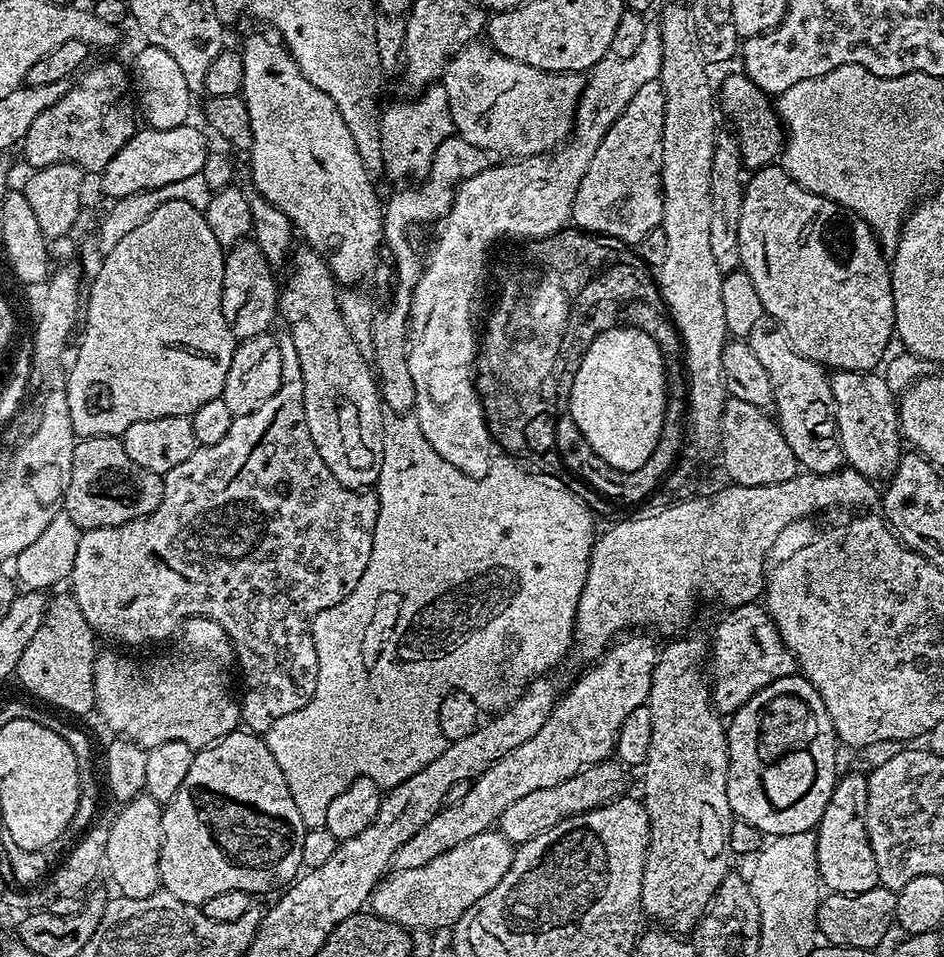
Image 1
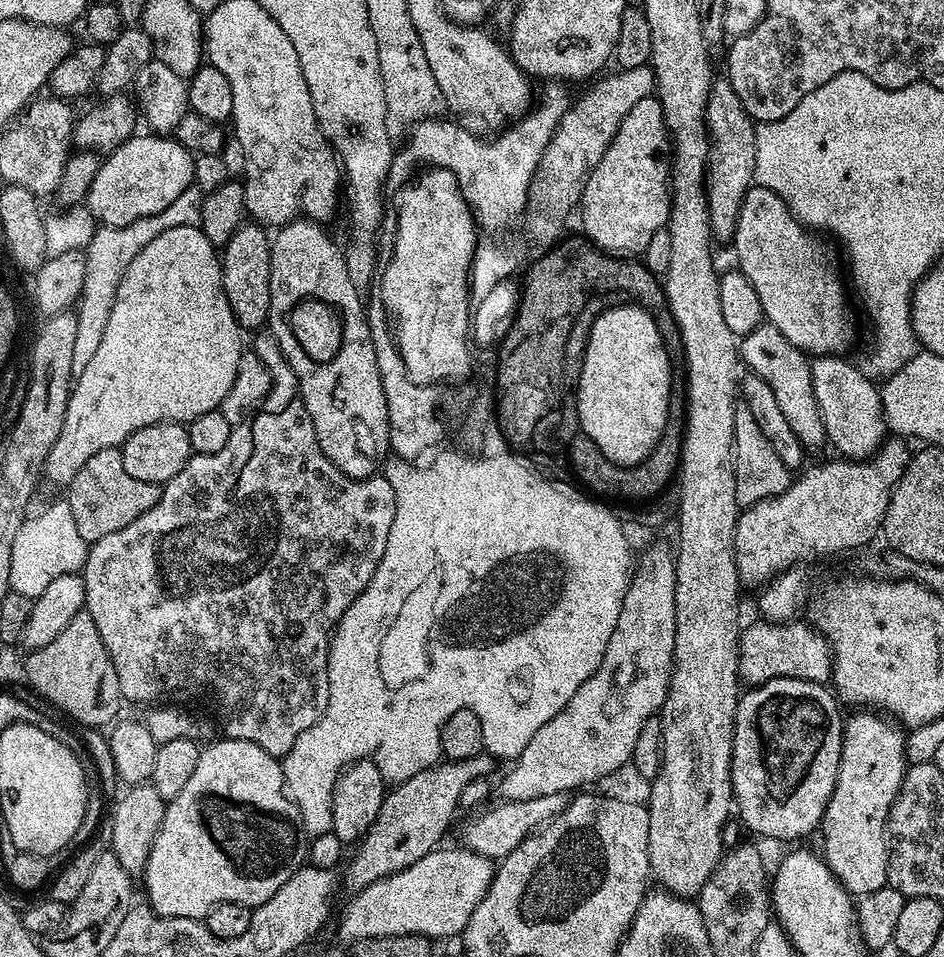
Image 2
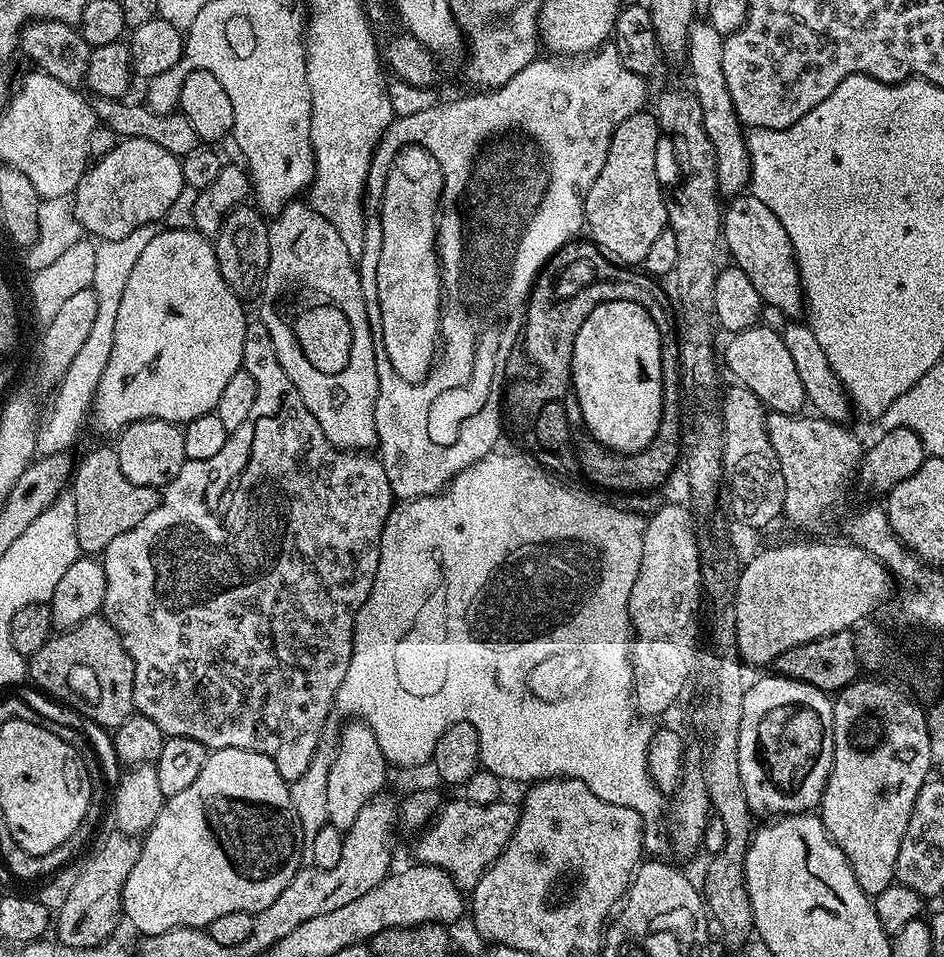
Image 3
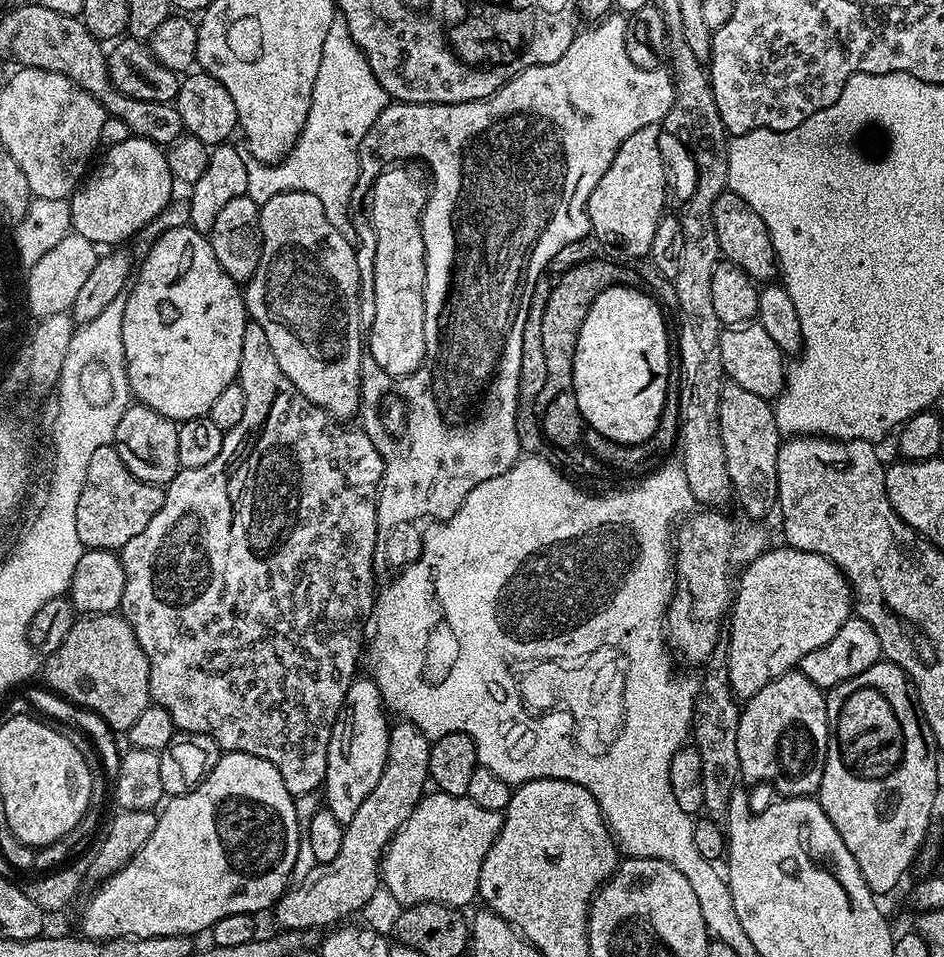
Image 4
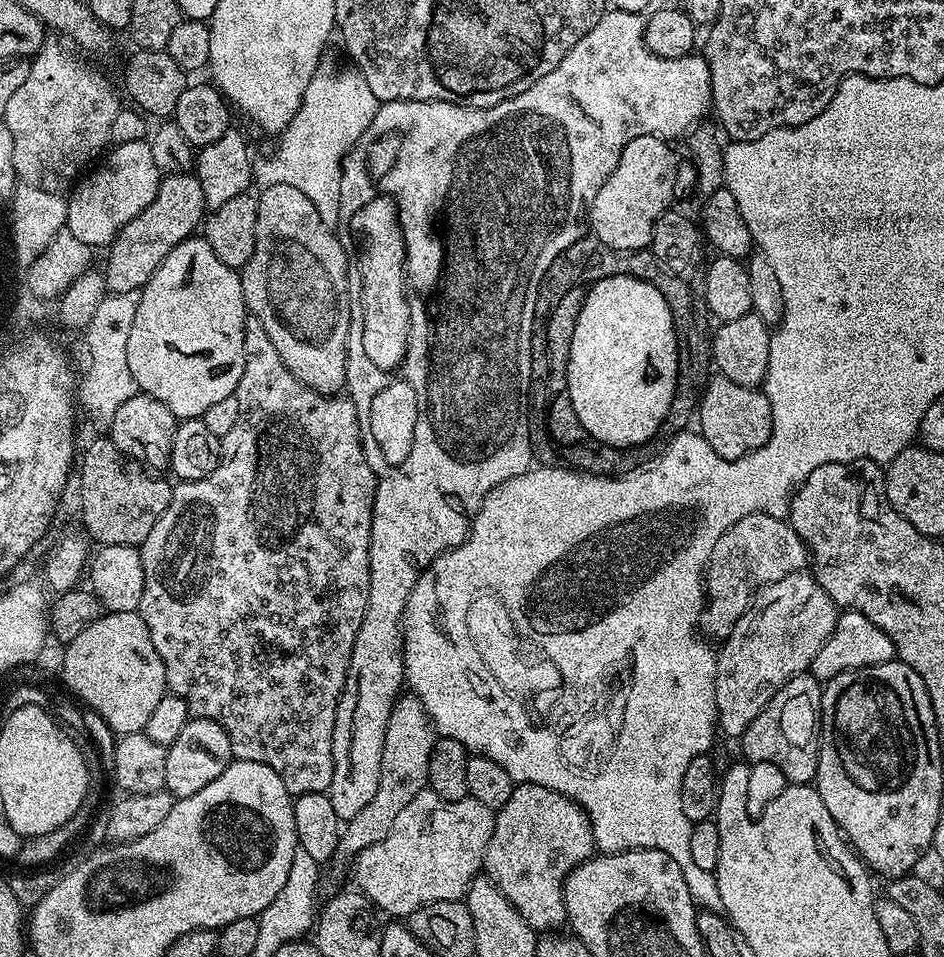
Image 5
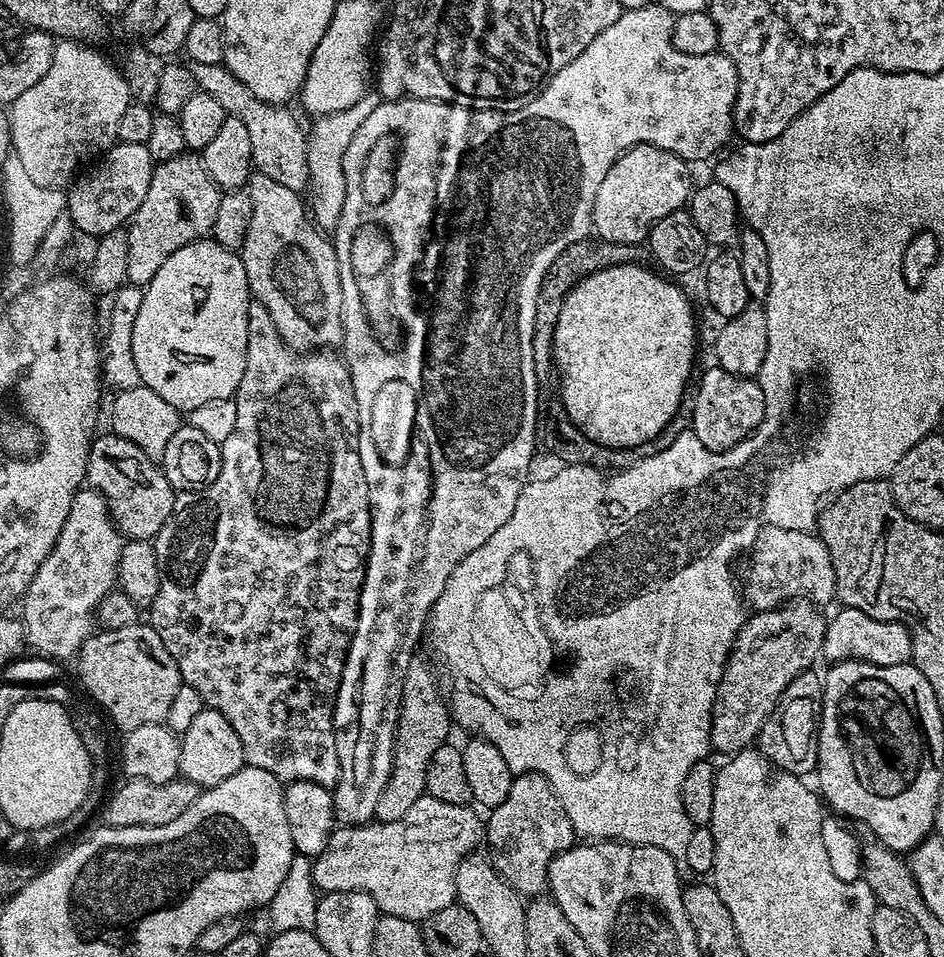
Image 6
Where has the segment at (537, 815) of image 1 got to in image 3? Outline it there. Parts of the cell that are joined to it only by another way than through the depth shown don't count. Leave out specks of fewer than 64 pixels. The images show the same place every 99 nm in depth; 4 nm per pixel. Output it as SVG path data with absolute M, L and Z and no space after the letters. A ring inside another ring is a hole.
M457 798L443 805L431 824L419 833L415 859L449 872L461 890L475 888L486 868L498 859L510 842L520 821L519 807L507 802L478 806L469 800Z

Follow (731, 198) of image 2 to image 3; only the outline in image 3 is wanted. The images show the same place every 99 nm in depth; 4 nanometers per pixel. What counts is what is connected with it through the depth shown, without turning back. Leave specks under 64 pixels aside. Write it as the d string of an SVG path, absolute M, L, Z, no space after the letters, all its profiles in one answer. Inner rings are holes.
M706 18L693 19L688 31L688 51L686 65L692 75L690 90L702 106L702 120L710 142L714 142L714 154L718 162L719 195L724 198L735 198L749 187L752 179L752 163L748 157L748 138L745 125L741 124L734 110L734 98L730 98L730 88L726 86L726 74L722 74L722 46L724 36L714 30Z

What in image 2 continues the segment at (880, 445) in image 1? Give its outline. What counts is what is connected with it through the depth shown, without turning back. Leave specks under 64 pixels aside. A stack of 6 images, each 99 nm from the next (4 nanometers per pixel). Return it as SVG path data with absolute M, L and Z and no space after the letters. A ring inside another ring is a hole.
M843 355L817 356L811 361L812 369L810 378L814 384L814 398L818 398L818 410L822 414L824 434L829 445L837 448L841 457L850 460L866 460L879 452L880 445L886 439L884 426L884 407L880 401L880 388L873 382L871 377L865 376L859 367L856 368L850 361L844 360Z

